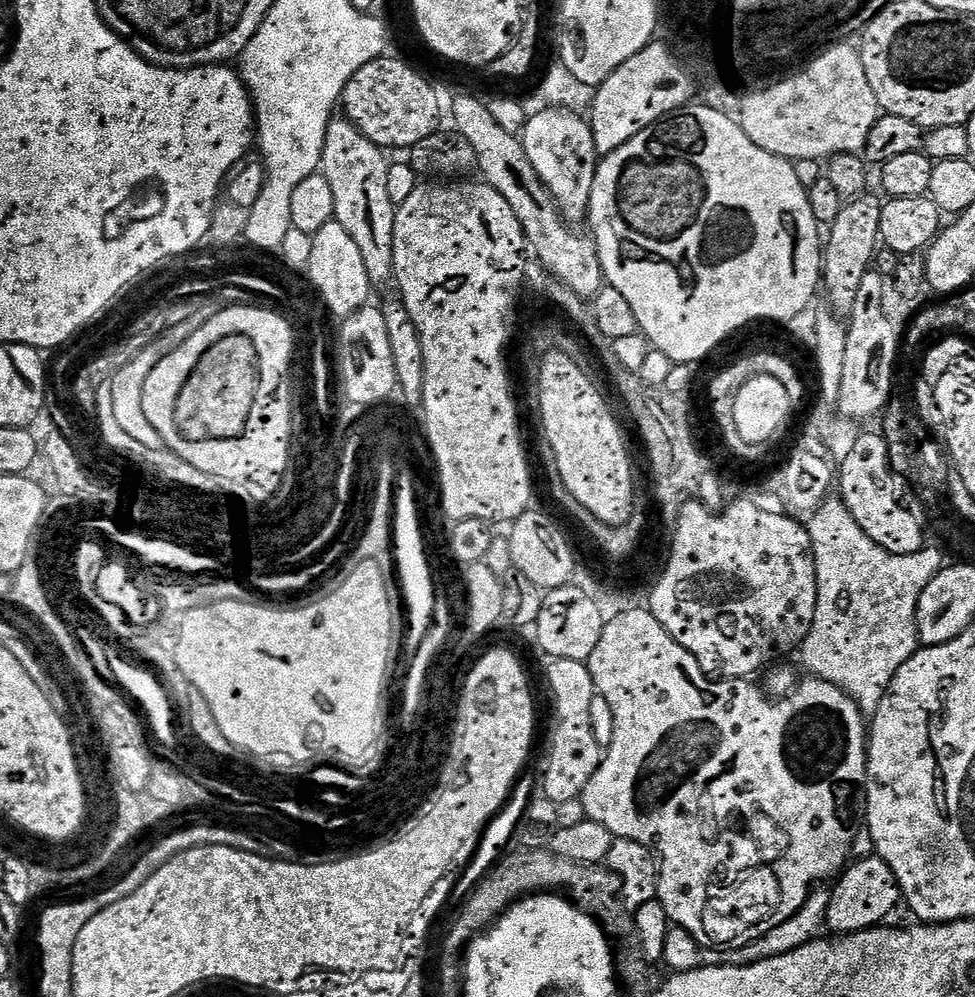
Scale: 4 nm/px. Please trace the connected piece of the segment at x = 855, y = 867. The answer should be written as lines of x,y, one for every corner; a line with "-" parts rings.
869,854
865,860
860,860
857,864
849,863
831,885
828,909
824,918
827,931
832,931
829,933
836,936
849,936
883,925
887,921
884,919
895,910
896,903
899,905
901,900
900,887
890,866
886,866
886,862
879,856

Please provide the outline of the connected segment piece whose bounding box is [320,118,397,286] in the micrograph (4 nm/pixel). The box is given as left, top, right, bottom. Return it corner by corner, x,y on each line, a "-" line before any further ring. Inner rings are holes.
333,118
326,130
324,153
320,159
322,174
326,182
330,182
330,190
334,190
334,219
340,223
342,230
354,238
358,250
362,250
362,263
366,265
366,274
373,286
380,286
393,279
394,266
394,218
397,205
390,202
390,194
386,191
386,174
388,173
389,157
386,158
385,149
379,148
370,138
360,133
347,118

